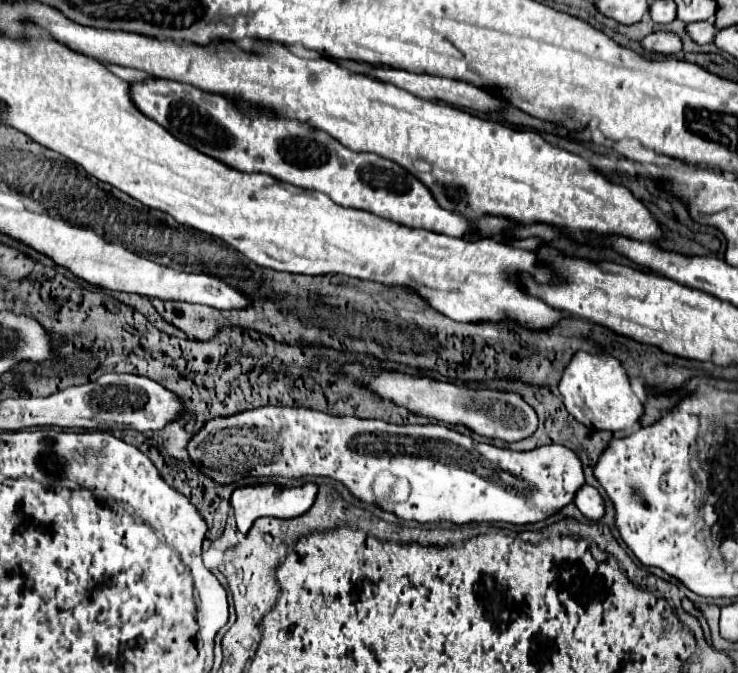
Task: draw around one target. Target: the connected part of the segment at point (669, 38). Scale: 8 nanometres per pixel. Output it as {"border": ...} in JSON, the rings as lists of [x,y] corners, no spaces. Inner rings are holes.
{"border":[[[655,31],[655,33],[645,37],[643,47],[647,51],[655,51],[655,53],[663,53],[663,55],[673,55],[673,53],[681,51],[681,37],[671,33],[671,31]]]}

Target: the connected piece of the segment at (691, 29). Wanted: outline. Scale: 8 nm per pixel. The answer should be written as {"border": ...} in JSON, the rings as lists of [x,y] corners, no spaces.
{"border":[[[701,21],[701,23],[689,23],[687,25],[687,33],[691,35],[693,41],[697,41],[699,45],[707,45],[707,43],[713,43],[715,35],[717,35],[719,29],[715,29],[713,23],[709,21]]]}

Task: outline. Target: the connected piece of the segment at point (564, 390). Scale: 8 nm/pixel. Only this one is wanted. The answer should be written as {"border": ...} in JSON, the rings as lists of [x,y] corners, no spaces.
{"border":[[[579,351],[563,373],[563,379],[559,383],[559,393],[563,397],[567,411],[579,423],[591,429],[623,431],[623,429],[633,427],[645,415],[643,403],[633,393],[623,365],[615,357],[605,355],[605,353],[591,355],[591,353]]]}

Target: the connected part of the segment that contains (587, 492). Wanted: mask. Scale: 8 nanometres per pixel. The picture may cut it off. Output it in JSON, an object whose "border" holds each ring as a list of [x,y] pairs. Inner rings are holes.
{"border":[[[585,485],[577,495],[575,495],[575,505],[577,509],[591,521],[599,521],[605,515],[605,503],[599,491],[591,485]]]}

